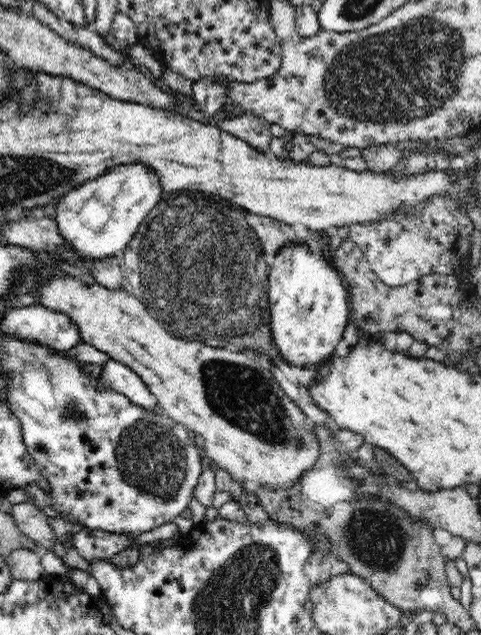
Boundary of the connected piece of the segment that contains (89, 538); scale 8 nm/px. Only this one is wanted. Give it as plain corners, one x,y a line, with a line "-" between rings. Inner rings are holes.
82,528
78,533
72,533
72,542
78,554
87,562
94,560
110,560
116,553
126,550
134,544
137,536
116,534
99,530

